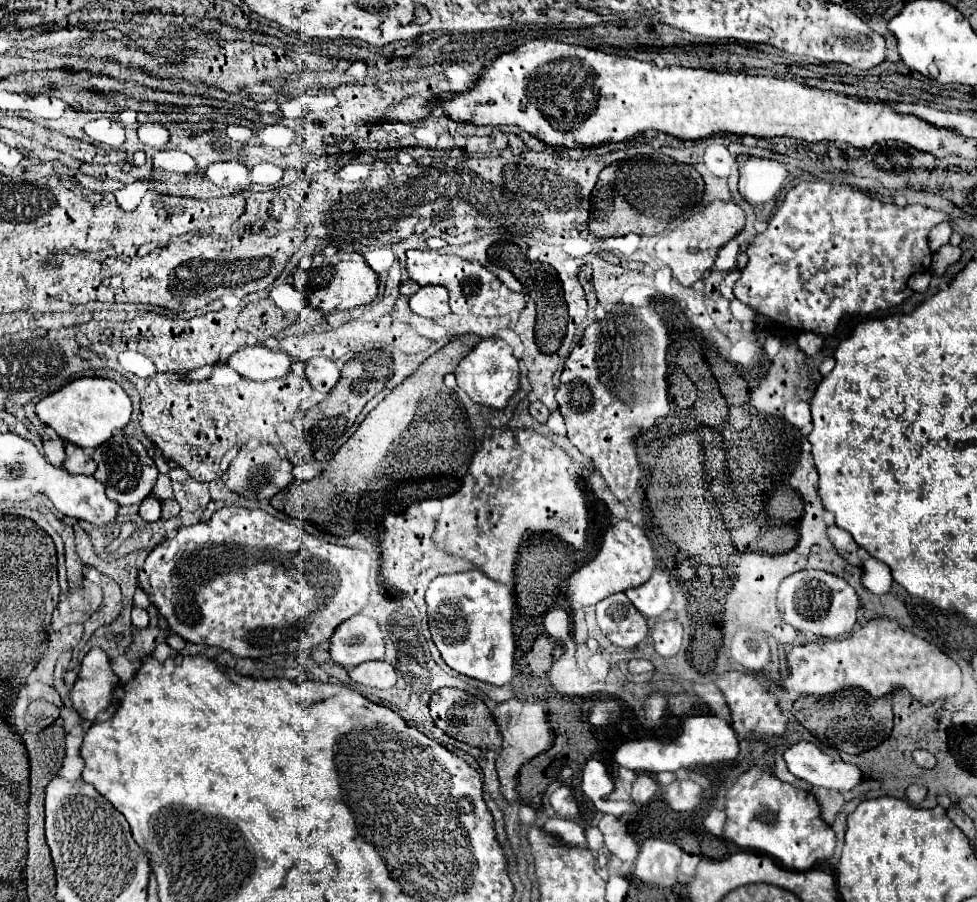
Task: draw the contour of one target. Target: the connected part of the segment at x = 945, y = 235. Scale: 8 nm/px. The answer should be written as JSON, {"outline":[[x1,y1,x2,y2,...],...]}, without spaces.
{"outline":[[948,222,934,226,934,228,932,228,932,232,930,232,930,250,932,250,932,252,936,252,940,246,948,244,950,234,952,234,952,226,950,226]]}

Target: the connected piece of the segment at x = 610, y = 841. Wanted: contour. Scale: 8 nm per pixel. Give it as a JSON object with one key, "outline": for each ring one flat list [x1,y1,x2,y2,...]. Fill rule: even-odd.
{"outline":[[604,814,604,818,600,820,598,828,600,828,602,836,604,836,604,844,610,850,610,854,618,856,622,862,636,860,636,856,638,856,638,844,628,834,626,824,622,824,618,816]]}

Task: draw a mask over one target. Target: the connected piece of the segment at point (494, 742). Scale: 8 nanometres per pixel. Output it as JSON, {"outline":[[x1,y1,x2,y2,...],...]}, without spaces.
{"outline":[[442,688,432,694,430,714,434,718,434,724,458,742,466,742,466,744,476,746,480,750,500,750,502,748,500,728,492,720,486,704,482,700,478,700,476,696,470,696,462,690,456,690,456,688]]}

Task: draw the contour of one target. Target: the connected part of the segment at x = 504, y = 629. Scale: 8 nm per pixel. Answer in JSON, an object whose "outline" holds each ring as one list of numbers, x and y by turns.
{"outline":[[470,570,438,576,426,592,428,626,442,660,458,674,492,686,508,684,514,674,514,585,507,587,512,592,504,584,490,580,484,572]]}

